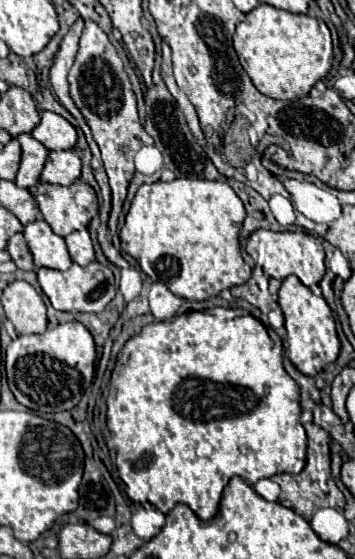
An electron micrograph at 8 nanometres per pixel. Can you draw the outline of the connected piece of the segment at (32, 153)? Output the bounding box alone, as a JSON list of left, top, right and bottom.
[16,135,48,189]

